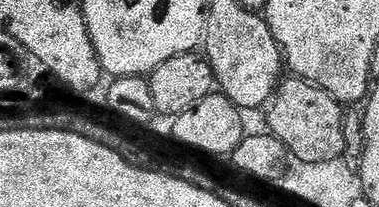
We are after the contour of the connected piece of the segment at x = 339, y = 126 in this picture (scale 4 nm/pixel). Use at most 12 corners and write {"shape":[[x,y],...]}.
{"shape":[[287,76],[266,129],[296,163],[345,152],[344,107]]}

